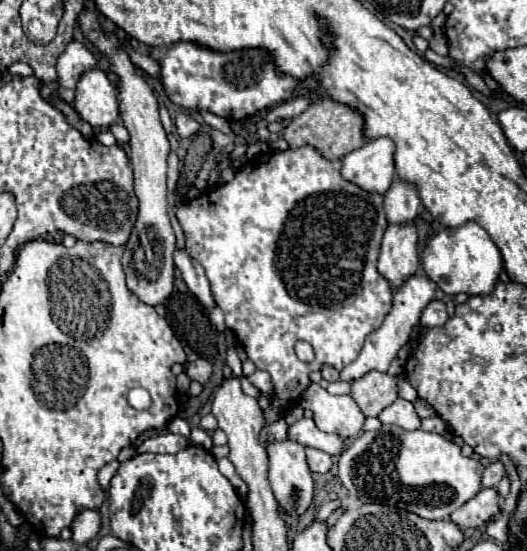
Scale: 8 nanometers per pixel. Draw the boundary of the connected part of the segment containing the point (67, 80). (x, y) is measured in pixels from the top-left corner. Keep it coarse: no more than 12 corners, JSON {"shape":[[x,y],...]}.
{"shape":[[72,41],[58,59],[58,93],[72,103],[76,77],[96,55]]}

